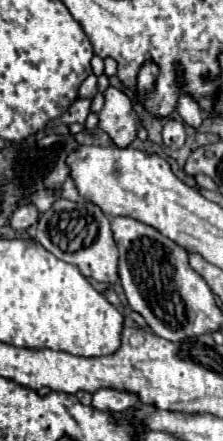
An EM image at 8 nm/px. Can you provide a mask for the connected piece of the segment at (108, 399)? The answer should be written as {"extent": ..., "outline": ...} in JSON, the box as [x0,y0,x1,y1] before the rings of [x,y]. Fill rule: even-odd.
{"extent":[92,388,138,412],"outline":[[[112,388],[98,390],[92,396],[92,406],[96,410],[106,410],[106,412],[124,412],[136,404],[138,404],[136,396],[128,396],[128,392],[116,392]]]}

